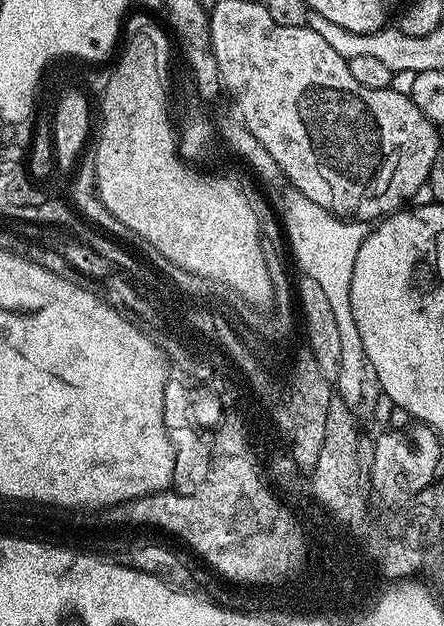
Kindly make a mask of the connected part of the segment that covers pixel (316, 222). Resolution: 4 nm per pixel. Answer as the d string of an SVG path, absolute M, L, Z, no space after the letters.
M295 188L288 189L282 202L282 226L290 254L294 256L300 271L305 277L320 284L330 304L330 310L336 319L341 353L335 384L339 397L347 404L358 420L368 418L372 410L382 400L379 378L372 362L368 361L364 353L360 332L356 327L356 320L352 315L351 280L352 270L355 268L356 254L368 231L363 221L349 221L337 217L330 209L312 202L306 195Z

